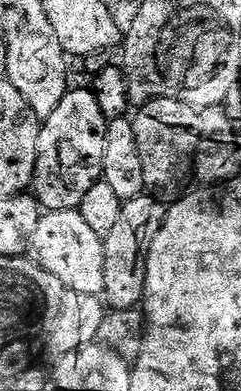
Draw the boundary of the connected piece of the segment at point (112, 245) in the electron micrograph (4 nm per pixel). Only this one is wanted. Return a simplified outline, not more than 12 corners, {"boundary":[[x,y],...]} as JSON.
{"boundary":[[153,195],[121,202],[103,235],[110,309],[142,304],[147,251],[165,218]]}

